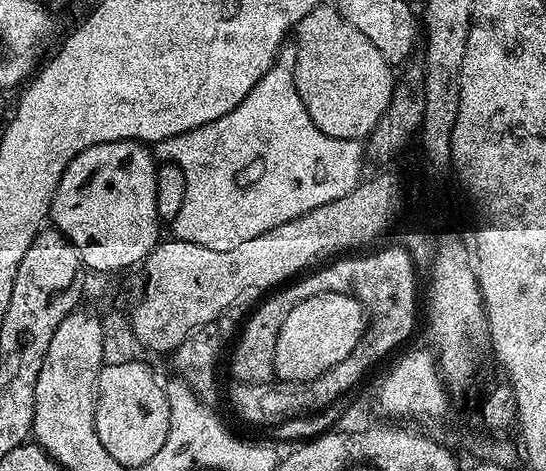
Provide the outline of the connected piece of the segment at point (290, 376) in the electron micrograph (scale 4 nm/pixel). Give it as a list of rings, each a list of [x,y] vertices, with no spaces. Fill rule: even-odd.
[[[320,293],[311,295],[311,299],[303,299],[303,303],[287,315],[287,323],[283,323],[279,331],[273,360],[276,376],[283,381],[319,379],[323,371],[331,371],[335,363],[343,363],[343,359],[355,351],[366,324],[367,310],[353,297],[342,293]]]

